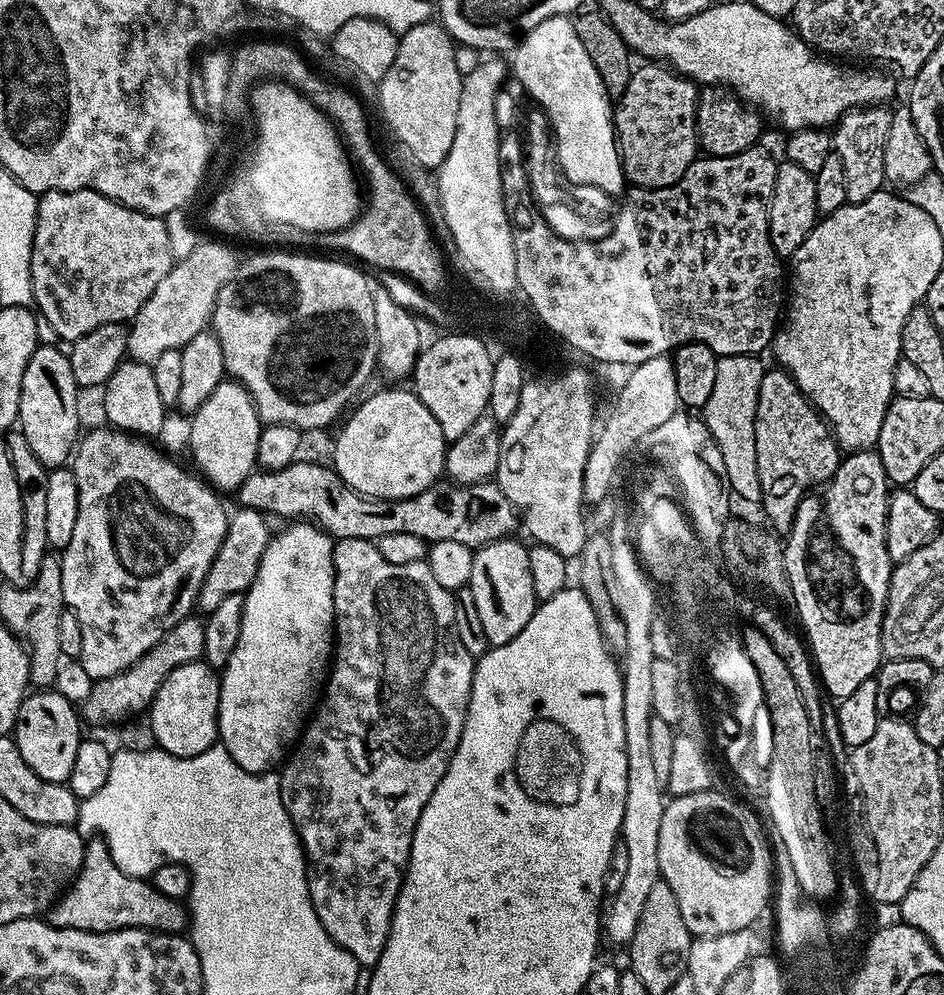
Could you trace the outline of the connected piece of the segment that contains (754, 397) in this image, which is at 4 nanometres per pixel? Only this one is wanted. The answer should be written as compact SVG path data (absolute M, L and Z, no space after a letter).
M756 354L719 357L714 390L702 409L702 421L708 427L713 442L722 454L729 488L737 497L740 495L754 506L760 504L754 422L758 410L758 386L762 386L762 378L766 371L766 364L763 364L760 359L761 357Z

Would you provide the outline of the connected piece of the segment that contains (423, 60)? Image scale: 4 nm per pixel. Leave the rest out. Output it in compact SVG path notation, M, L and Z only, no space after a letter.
M419 24L400 36L394 66L378 81L380 112L389 130L412 151L422 167L432 170L439 169L446 158L458 126L458 102L464 81L456 51L457 45L443 24Z

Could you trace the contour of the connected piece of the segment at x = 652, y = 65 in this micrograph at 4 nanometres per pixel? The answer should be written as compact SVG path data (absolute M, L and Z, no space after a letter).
M644 62L637 67L630 78L630 86L615 101L616 145L620 148L620 161L624 167L624 178L629 185L637 188L665 188L691 166L697 159L696 107L700 97L695 80L681 76L679 72L660 62Z

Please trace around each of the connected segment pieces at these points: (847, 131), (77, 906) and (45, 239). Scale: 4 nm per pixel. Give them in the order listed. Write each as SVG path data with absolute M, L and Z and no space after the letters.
M884 106L853 108L851 112L845 112L834 125L832 147L834 155L842 158L846 173L846 198L850 204L866 202L866 198L885 187L886 134L890 134L891 117L892 112Z
M99 838L87 841L80 873L64 895L48 909L47 923L56 928L73 928L87 932L117 932L123 928L147 928L153 932L180 934L189 927L185 905L166 898L147 879L131 876L112 861L108 846Z
M79 188L73 192L45 192L36 202L36 225L34 226L34 242L30 254L30 274L32 275L32 299L35 311L39 319L44 320L61 336L65 342L71 342L82 338L82 334L90 334L90 330L98 330L103 324L124 324L136 316L143 304L157 289L158 282L165 278L171 270L174 261L170 250L170 234L166 234L166 226L163 219L151 216L145 212L139 212L117 200L106 198L101 192L95 192L89 188Z

